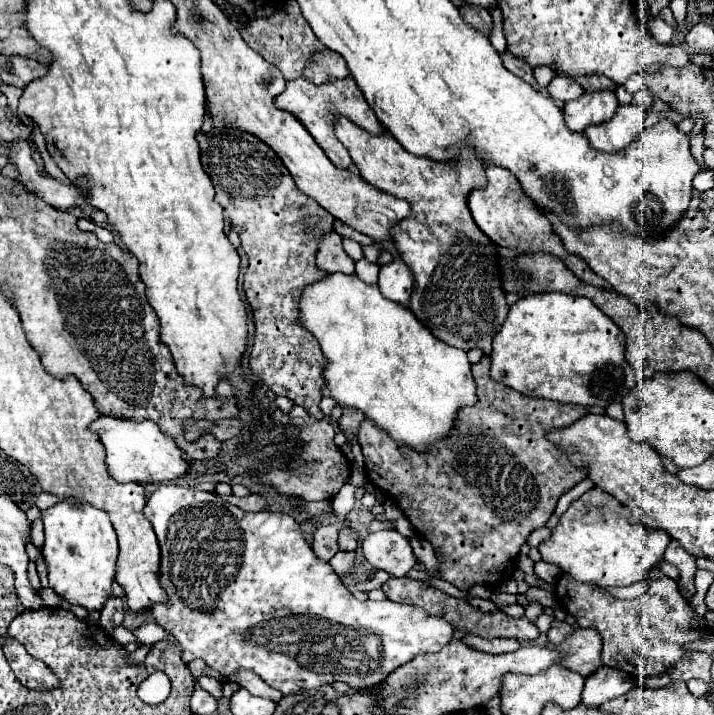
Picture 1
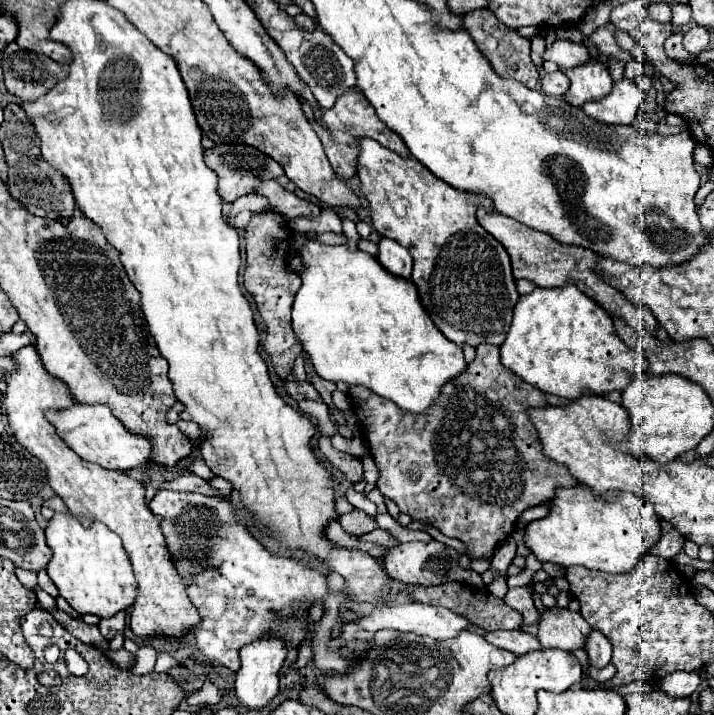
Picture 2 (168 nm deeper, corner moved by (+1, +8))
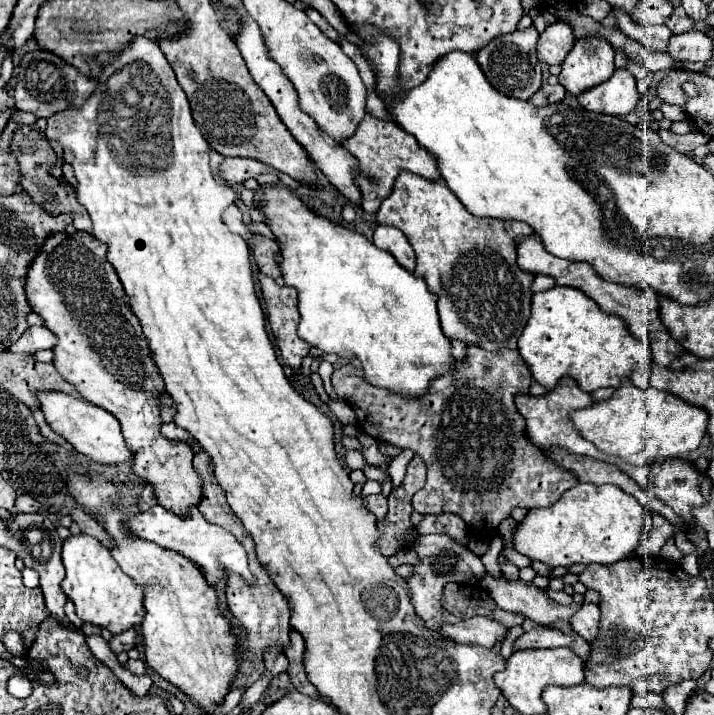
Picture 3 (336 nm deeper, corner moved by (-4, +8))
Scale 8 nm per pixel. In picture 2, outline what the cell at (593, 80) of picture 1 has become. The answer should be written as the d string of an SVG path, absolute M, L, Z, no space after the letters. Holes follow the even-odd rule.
M556 40L552 46L546 48L544 60L552 60L562 70L566 70L566 68L576 68L576 66L588 64L590 54L588 54L588 48L582 44L574 44L568 40Z

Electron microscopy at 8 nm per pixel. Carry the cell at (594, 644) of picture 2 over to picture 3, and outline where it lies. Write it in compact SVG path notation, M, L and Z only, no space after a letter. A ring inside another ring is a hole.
M583 602L579 612L575 612L575 616L571 616L571 626L587 642L593 642L597 636L597 630L599 630L599 606Z

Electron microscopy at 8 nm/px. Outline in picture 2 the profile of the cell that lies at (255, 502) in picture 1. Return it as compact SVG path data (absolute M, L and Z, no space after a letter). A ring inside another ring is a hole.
M182 474L178 476L176 480L170 480L168 484L164 484L162 488L168 488L168 490L184 490L184 492L200 492L200 494L218 494L216 488L212 488L210 482L206 482L204 478L196 476L196 474Z

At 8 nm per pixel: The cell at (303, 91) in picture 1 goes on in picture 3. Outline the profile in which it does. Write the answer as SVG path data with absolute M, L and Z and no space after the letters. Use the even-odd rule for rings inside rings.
M371 114L363 118L355 136L345 140L343 146L359 160L359 166L361 166L359 176L369 178L369 180L355 180L363 192L363 212L365 214L375 214L379 210L379 204L391 194L395 178L403 170L423 176L425 180L441 180L439 168L435 168L435 156L431 156L431 152L421 148L419 142L411 134L407 134L403 128L399 128L397 124L375 120Z

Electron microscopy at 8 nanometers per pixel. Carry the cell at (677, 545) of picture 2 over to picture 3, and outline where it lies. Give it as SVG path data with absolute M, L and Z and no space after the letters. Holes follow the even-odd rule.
M653 514L653 526L643 534L641 538L641 546L639 546L639 556L657 556L661 546L667 542L669 536L673 536L677 532L677 528L667 522L663 516Z

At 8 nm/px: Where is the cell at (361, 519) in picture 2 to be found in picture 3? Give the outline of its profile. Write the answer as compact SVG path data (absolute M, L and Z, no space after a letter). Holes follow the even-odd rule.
M383 494L377 496L367 496L365 498L365 506L377 516L377 520L383 520L387 514L387 498Z

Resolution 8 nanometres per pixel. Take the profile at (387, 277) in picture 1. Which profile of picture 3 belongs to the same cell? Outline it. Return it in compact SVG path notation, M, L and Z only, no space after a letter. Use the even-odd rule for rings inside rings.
M379 224L375 228L375 234L373 234L373 244L377 248L389 252L405 270L413 272L413 268L415 268L415 254L413 254L411 244L403 236L403 232L399 232L397 228Z

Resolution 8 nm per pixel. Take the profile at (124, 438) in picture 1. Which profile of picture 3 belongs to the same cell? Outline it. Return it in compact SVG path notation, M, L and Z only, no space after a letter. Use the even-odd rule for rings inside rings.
M39 390L35 396L39 400L39 408L45 416L45 422L51 426L51 430L55 434L63 436L77 452L85 454L87 458L91 458L93 462L99 462L99 464L117 464L117 462L131 460L133 452L127 448L127 444L121 436L121 426L115 416L111 416L109 412L105 412L99 406L93 406L87 400L79 400L69 394Z

